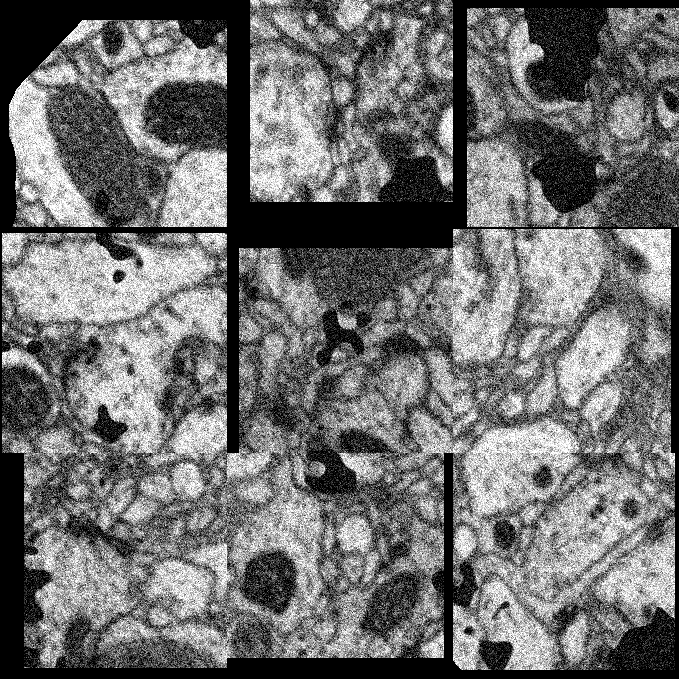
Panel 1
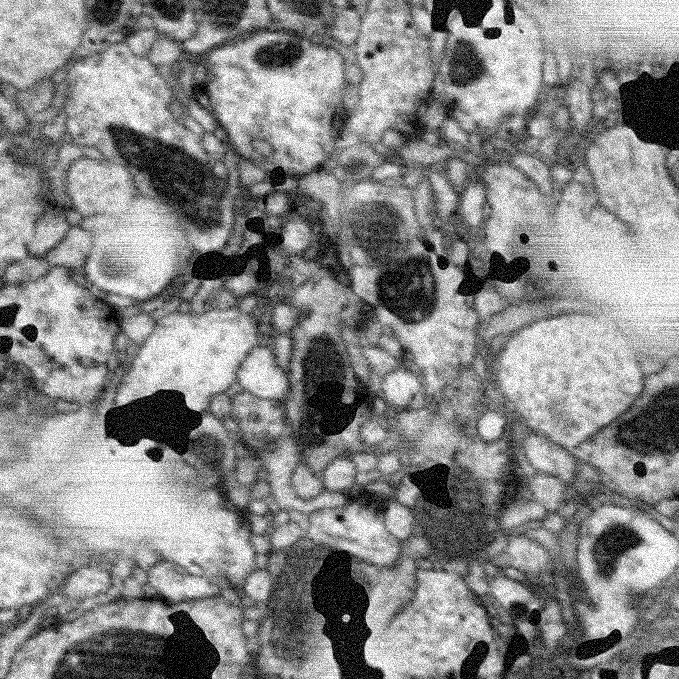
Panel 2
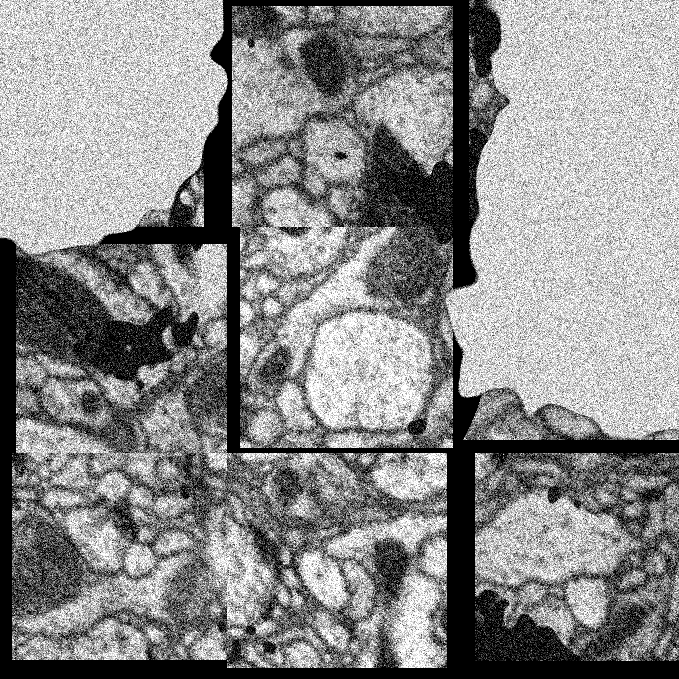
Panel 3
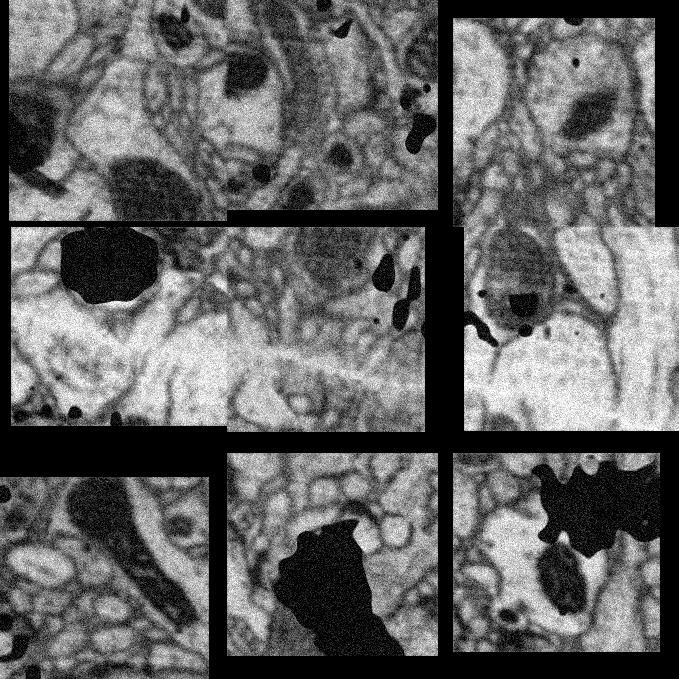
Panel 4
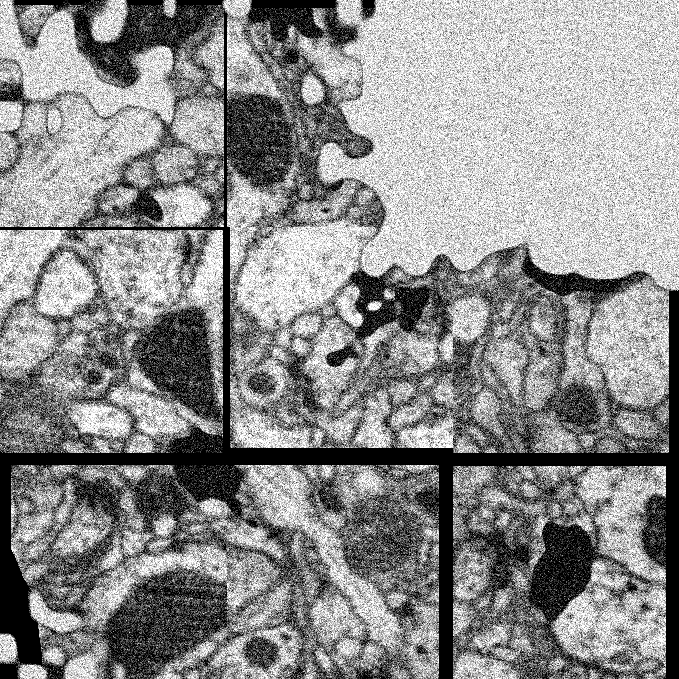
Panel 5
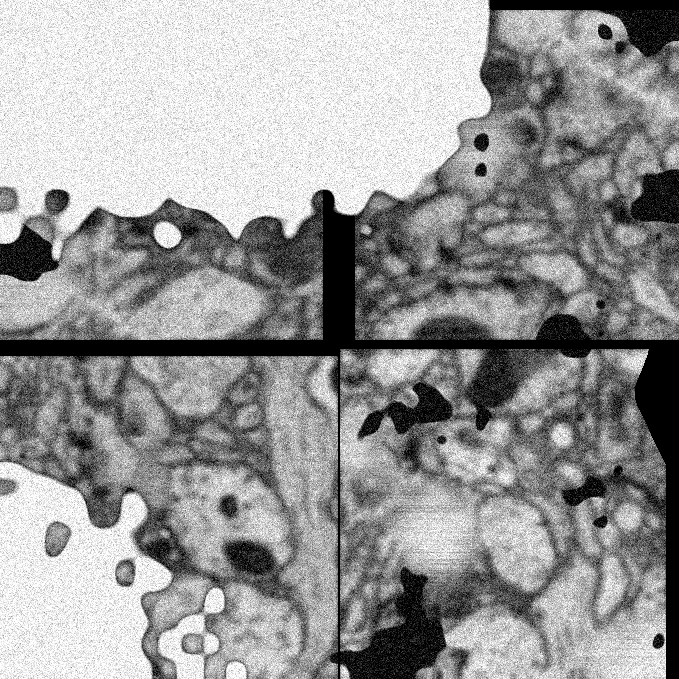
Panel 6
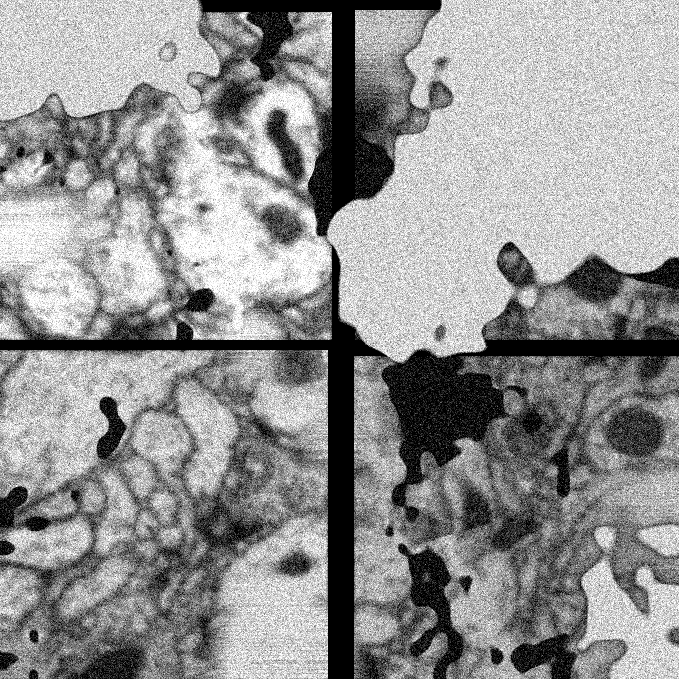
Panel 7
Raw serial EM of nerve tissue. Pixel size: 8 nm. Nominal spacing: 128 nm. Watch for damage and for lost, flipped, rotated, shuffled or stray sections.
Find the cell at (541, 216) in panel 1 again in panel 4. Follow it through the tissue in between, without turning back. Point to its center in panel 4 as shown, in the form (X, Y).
(522, 461)

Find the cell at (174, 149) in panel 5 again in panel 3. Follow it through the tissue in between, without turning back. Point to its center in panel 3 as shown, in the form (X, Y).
(286, 171)

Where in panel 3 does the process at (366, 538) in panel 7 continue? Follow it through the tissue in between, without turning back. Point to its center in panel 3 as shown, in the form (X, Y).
(543, 536)

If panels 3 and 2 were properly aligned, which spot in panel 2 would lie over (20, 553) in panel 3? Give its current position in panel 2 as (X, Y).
(305, 585)

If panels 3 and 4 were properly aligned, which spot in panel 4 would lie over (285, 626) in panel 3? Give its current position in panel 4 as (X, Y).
(61, 632)

